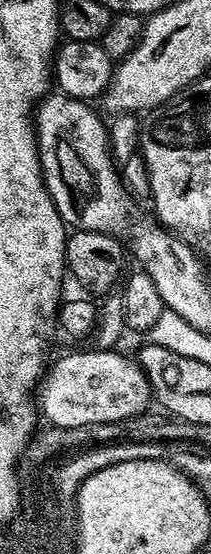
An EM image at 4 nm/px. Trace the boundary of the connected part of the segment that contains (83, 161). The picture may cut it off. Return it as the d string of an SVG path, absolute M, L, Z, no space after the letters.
M48 94L43 97L33 116L33 127L39 145L39 167L43 173L43 183L63 223L72 229L93 230L123 234L131 224L132 197L122 184L120 169L111 155L111 137L108 125L94 112L85 100L62 94Z

